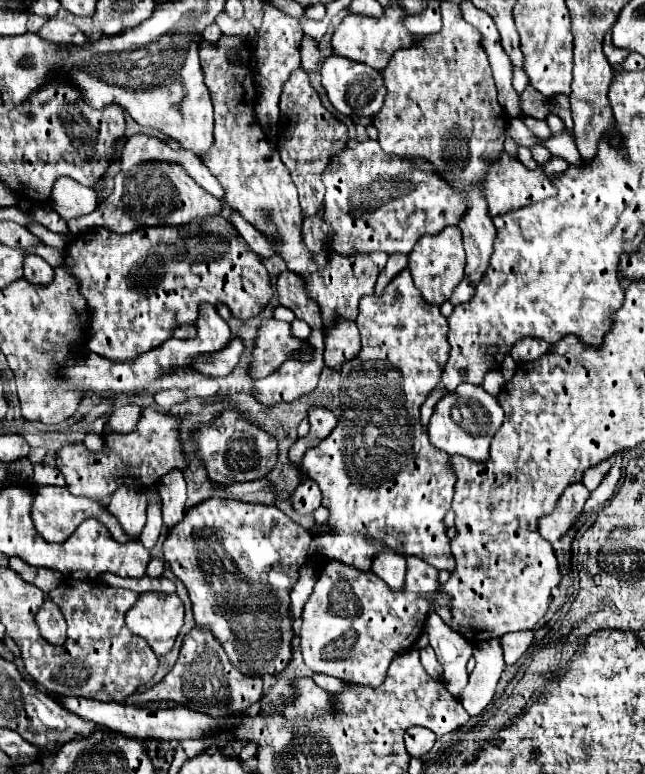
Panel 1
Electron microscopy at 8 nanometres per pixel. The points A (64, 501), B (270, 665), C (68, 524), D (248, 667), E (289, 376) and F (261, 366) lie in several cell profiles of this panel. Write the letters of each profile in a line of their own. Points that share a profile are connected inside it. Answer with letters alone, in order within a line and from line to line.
A C
B D
E
F

